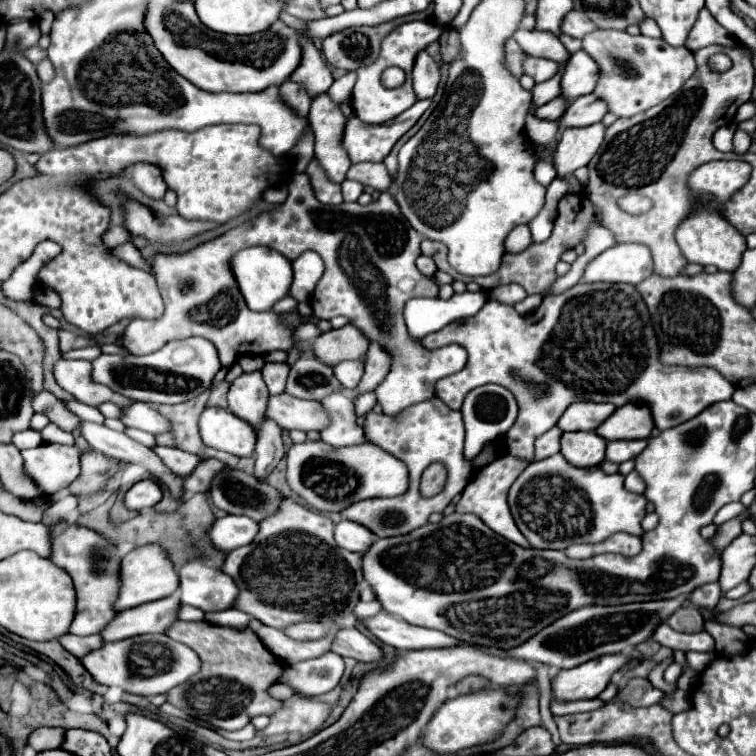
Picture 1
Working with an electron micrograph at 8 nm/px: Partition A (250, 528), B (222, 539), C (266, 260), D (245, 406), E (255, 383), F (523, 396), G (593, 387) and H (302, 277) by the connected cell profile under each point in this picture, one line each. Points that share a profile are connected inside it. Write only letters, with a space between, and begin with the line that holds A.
A B
C
D E
F G
H

